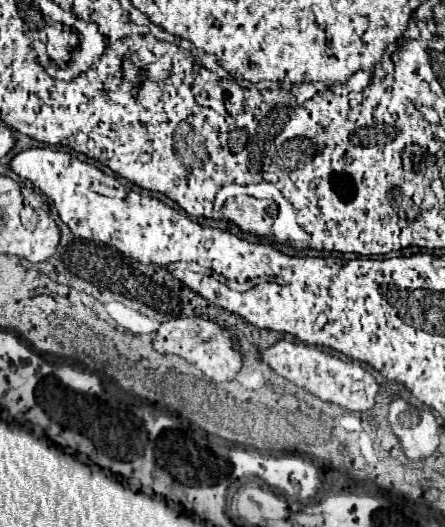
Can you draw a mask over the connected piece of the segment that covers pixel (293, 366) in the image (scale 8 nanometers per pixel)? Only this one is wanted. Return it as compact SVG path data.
M280 340L272 348L264 350L262 360L276 374L280 374L286 380L294 382L296 386L308 390L310 394L318 396L320 400L338 404L346 410L358 410L358 412L364 412L374 406L374 398L378 394L378 382L358 362L342 362L314 346L306 346L300 342L288 342L288 340Z

